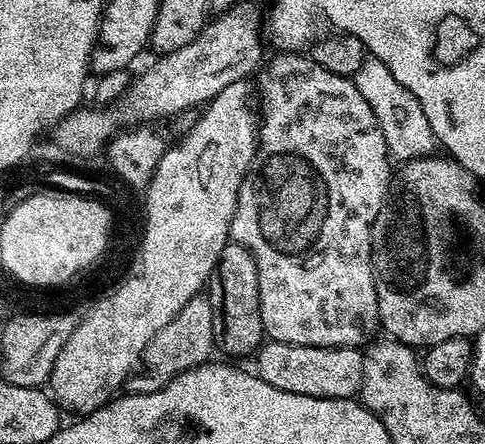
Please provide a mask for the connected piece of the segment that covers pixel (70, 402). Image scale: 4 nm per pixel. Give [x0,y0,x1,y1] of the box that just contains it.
[48,81,259,416]

